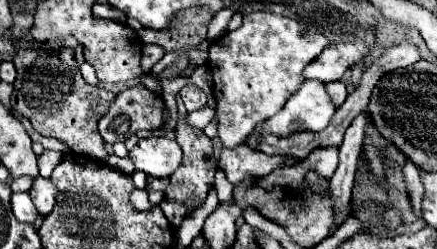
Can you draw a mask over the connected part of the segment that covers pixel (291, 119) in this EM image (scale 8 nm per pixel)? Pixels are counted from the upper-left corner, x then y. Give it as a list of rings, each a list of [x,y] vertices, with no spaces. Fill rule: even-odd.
[[[304,81],[300,85],[300,89],[286,101],[286,105],[274,117],[270,117],[268,121],[262,121],[260,125],[256,125],[256,129],[248,137],[248,147],[256,151],[260,139],[262,139],[262,133],[272,133],[272,135],[278,135],[278,137],[288,137],[288,135],[296,133],[296,131],[292,131],[292,125],[300,125],[304,131],[322,131],[328,125],[328,121],[332,119],[334,111],[336,111],[336,107],[328,99],[324,83],[320,83],[320,81]]]

